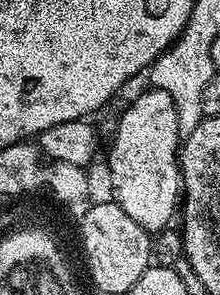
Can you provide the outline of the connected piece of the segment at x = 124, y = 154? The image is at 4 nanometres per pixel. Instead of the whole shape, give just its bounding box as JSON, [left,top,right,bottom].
[107,87,181,234]

